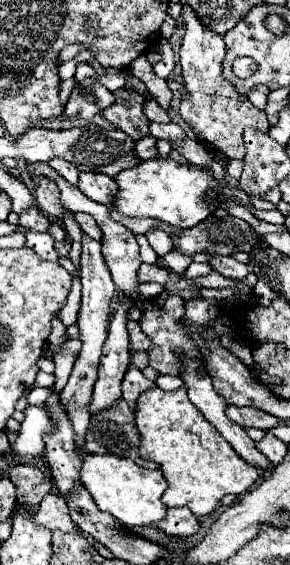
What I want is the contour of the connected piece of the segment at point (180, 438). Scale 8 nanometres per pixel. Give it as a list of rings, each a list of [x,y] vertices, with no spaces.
[[[159,387],[141,393],[135,419],[141,431],[139,455],[161,465],[169,483],[169,489],[163,493],[163,503],[169,507],[185,505],[197,517],[209,515],[223,495],[245,493],[263,475],[261,469],[241,459],[229,441],[225,441],[217,429],[213,429],[213,425],[197,413],[197,407],[189,401],[185,387],[171,393],[161,391]]]

